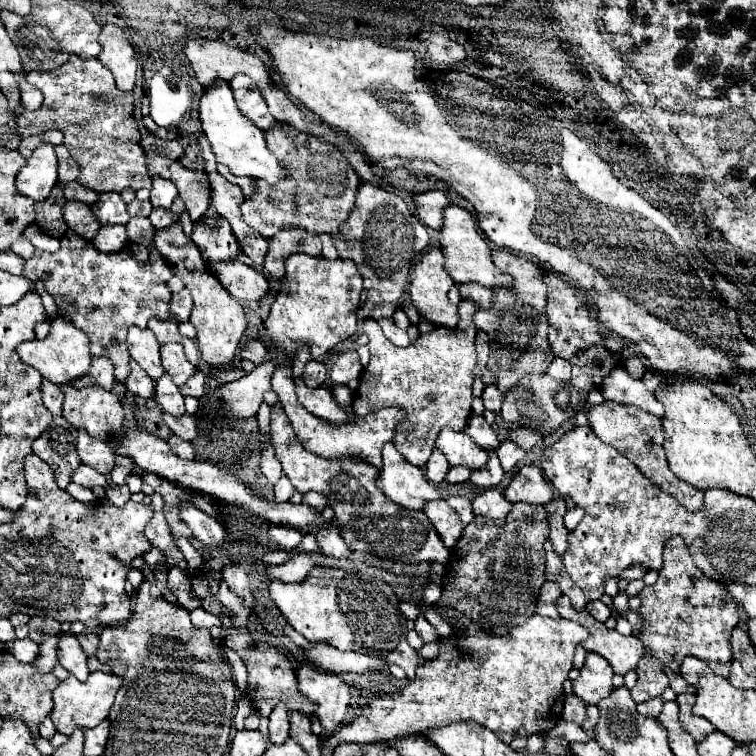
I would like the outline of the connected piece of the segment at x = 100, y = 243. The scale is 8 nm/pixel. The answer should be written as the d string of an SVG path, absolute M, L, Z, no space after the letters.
M106 225L98 231L98 235L92 239L94 247L102 253L118 253L128 245L126 227L122 225Z

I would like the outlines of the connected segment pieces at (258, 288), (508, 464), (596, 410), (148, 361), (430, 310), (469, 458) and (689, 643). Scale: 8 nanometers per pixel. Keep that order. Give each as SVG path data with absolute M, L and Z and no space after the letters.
M242 261L232 263L214 263L210 265L214 269L214 275L220 279L220 283L226 287L226 291L244 301L260 301L268 291L270 283L258 269L252 267L252 273L248 271L250 265Z
M504 441L500 443L496 455L500 457L500 463L502 463L502 469L506 473L510 473L514 469L514 465L524 457L524 449L520 445L516 445L514 441Z
M604 401L588 409L588 425L604 443L612 445L618 453L628 457L642 471L642 475L650 479L650 483L658 485L664 493L672 495L682 507L690 511L698 511L704 507L704 491L688 485L686 481L680 481L670 471L666 453L662 447L664 431L658 417L654 417L652 413L646 413L644 409L634 409L634 405L618 405L616 401Z
M130 327L128 329L128 353L130 357L156 381L158 377L164 375L164 369L160 365L160 343L154 337L150 329L140 329L140 327Z
M430 249L414 267L412 279L408 283L410 301L422 317L436 325L454 329L458 323L458 309L446 297L452 285L454 281L444 269L444 255L440 249Z
M444 427L438 433L438 439L434 445L446 455L450 467L464 465L468 469L482 469L488 461L488 451L478 447L464 431L454 433L452 429Z
M672 537L664 545L664 563L660 577L654 585L646 585L640 591L640 617L644 619L640 641L644 643L644 655L638 663L638 681L630 689L636 703L644 703L652 697L660 697L669 687L669 679L662 667L672 667L678 673L684 657L692 655L702 661L730 663L730 631L740 621L740 609L726 599L722 583L708 579L694 563L682 537Z

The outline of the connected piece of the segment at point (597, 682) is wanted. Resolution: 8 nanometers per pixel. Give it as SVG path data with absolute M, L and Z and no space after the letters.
M588 653L580 669L580 677L572 681L572 687L574 687L574 693L584 703L598 705L598 701L608 697L610 691L614 689L612 677L614 677L614 671L606 663L606 659L602 659L598 653Z

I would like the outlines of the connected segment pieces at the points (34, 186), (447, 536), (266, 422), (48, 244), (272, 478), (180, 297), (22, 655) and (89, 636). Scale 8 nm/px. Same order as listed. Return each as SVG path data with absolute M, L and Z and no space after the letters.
M40 145L26 165L16 175L16 189L20 195L34 201L44 201L58 183L58 159L52 145Z
M426 501L426 509L424 509L426 517L432 521L434 529L438 529L438 535L442 537L442 543L452 549L460 535L462 535L462 527L460 527L460 519L458 513L444 501Z
M264 401L256 413L256 419L258 419L258 425L260 425L260 431L266 435L268 429L270 429L270 405Z
M36 222L28 225L28 229L26 229L22 235L24 235L36 249L44 249L44 251L56 251L56 249L58 249L58 239L42 232Z
M264 445L262 461L260 461L260 469L262 469L262 473L264 473L264 477L268 479L270 485L276 485L278 479L282 477L282 467L278 465L278 459L274 457L274 449L272 449L272 445Z
M182 289L180 293L172 295L172 299L170 299L170 303L168 303L168 309L170 309L170 315L172 315L176 321L188 321L190 311L192 311L190 291L188 291L188 289Z
M28 637L26 639L16 639L8 645L8 651L22 663L32 663L38 655L38 645L34 641L30 641Z
M84 633L84 635L78 635L78 641L84 649L86 655L96 655L96 649L98 649L98 635L94 633Z

